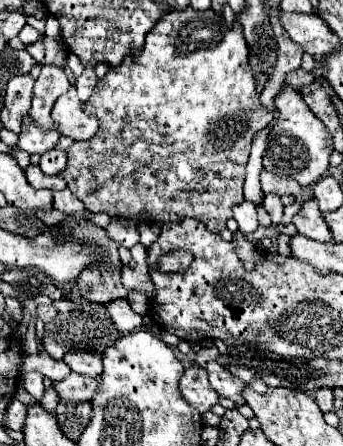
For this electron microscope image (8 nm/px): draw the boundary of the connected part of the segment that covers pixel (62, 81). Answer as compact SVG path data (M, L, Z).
M54 65L42 67L42 73L40 73L34 93L32 93L32 107L30 107L30 115L40 127L54 129L54 123L50 117L52 105L68 89L70 89L70 83L60 67L54 67Z

